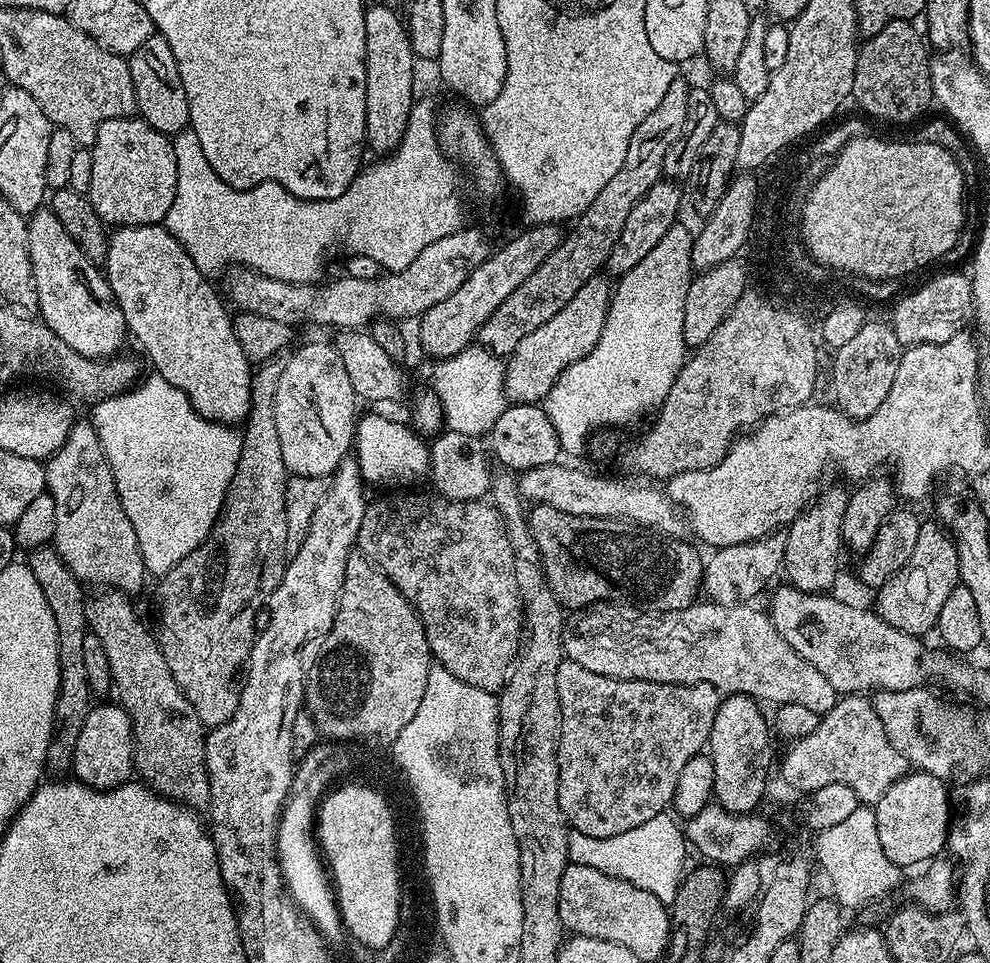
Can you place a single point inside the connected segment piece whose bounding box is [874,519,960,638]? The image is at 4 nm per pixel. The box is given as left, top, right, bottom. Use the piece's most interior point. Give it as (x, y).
(911, 601)

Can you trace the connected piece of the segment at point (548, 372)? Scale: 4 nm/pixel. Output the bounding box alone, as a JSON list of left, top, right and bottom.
[504,274,613,404]

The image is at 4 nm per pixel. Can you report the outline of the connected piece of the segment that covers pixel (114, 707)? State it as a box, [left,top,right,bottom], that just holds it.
[71,703,136,790]

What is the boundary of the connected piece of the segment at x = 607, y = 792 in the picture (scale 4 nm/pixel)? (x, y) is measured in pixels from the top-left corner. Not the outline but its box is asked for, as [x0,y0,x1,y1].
[556,658,722,839]

